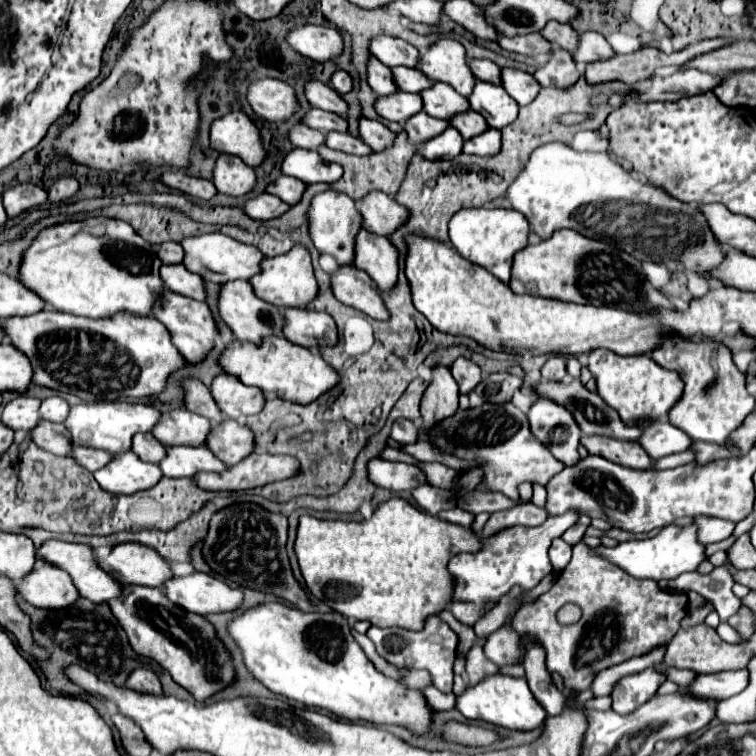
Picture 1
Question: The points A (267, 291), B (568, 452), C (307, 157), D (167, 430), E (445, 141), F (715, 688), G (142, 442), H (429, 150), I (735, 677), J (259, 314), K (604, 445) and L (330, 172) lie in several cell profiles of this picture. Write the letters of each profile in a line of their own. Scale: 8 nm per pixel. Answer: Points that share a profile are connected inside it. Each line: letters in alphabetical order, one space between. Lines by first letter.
A
B
C L
D
E H
F I
G
J
K

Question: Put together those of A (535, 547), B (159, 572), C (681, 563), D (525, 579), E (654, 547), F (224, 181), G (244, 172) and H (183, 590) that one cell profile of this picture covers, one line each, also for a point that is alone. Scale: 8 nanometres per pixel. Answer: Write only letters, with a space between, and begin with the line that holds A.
A D
B
C E
F G
H

